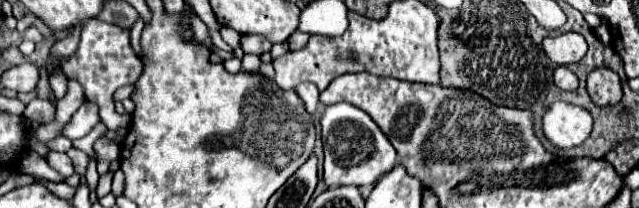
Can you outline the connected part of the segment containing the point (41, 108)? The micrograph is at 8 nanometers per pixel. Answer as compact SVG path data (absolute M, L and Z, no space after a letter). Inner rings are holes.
M32 99L32 101L26 105L24 115L26 115L28 119L38 121L38 123L50 123L50 121L54 121L56 105L50 103L50 101L44 101L44 99Z

